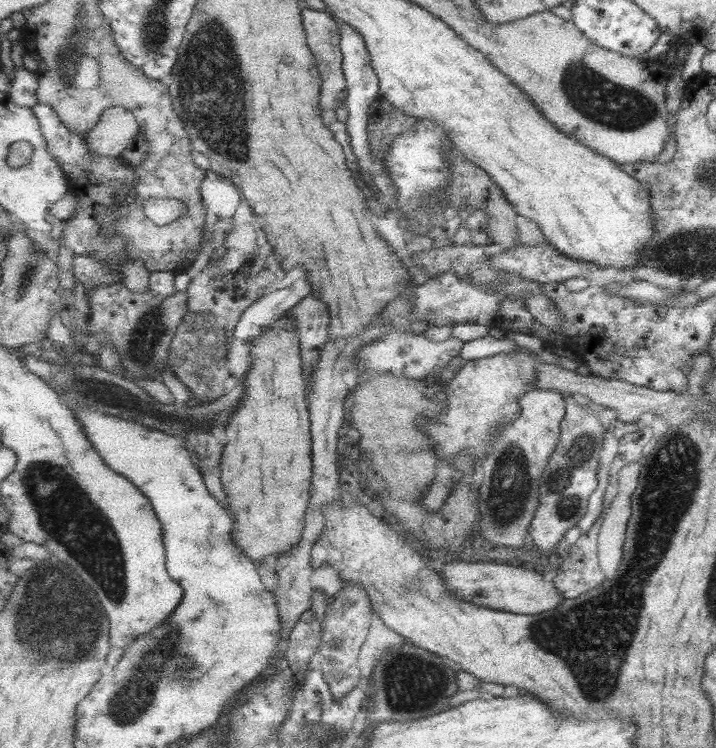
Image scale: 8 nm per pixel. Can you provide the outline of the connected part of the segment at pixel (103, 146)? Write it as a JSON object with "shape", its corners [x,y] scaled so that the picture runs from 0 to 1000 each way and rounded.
{"shape":[[[155,143],[144,151],[134,170],[123,176],[120,186],[128,206],[166,211],[194,178],[194,166],[183,146]]]}

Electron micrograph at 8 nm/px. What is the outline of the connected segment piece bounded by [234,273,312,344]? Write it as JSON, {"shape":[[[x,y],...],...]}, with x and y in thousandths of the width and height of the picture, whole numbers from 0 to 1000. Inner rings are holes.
{"shape":[[[426,365],[405,384],[387,386],[358,401],[338,420],[327,451],[351,460],[366,449],[365,440],[388,433],[413,406],[436,390],[436,382],[430,374],[430,365]]]}

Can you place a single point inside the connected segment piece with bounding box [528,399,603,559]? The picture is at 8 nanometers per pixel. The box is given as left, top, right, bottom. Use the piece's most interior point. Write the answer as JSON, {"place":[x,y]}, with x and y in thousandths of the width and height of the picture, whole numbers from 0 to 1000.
{"place":[792,642]}

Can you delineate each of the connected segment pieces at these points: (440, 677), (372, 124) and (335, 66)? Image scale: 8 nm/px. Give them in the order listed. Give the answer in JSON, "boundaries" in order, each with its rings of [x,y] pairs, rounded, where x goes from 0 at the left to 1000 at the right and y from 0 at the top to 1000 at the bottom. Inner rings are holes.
{"boundaries":[[[[574,858],[568,866],[560,869],[542,866],[542,872],[527,885],[518,905],[522,916],[518,917],[515,934],[521,936],[521,944],[515,949],[513,979],[527,965],[543,965],[543,963],[577,965],[637,945],[630,933],[644,925],[642,916],[637,913],[638,900],[645,894],[642,888],[610,877],[608,872],[599,872],[592,866],[588,869]],[[557,909],[574,914],[557,914]]],[[[534,127],[521,136],[514,168],[517,206],[518,211],[534,215],[541,234],[543,227],[538,214],[547,193],[567,174],[577,171],[584,162],[582,156],[566,152]]],[[[422,11],[425,36],[430,61],[441,75],[443,88],[450,102],[450,127],[447,140],[451,147],[469,147],[473,140],[482,140],[486,131],[486,106],[482,102],[479,82],[480,72],[475,61],[476,37],[465,20],[458,13],[437,13]]]]}

